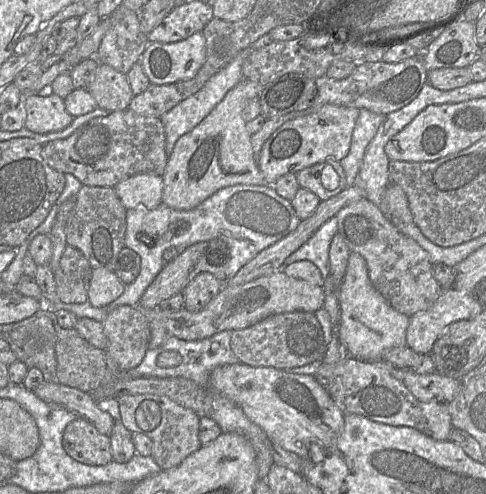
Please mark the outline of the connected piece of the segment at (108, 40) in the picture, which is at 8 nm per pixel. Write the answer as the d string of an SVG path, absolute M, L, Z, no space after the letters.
M128 12L119 21L112 20L112 27L104 35L95 57L100 63L127 74L136 62L140 62L140 56L148 44L148 36L141 31L137 12Z

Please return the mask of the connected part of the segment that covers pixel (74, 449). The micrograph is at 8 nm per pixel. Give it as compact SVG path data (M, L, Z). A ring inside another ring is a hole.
M83 417L66 426L62 443L66 453L81 463L105 465L112 461L110 436L100 433Z

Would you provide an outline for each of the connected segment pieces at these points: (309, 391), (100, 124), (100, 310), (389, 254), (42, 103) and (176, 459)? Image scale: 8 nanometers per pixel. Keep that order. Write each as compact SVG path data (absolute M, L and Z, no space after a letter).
M243 363L226 364L211 371L210 387L237 404L272 442L302 459L310 458L311 444L331 448L344 427L344 413L313 375Z
M130 108L95 117L69 137L43 145L44 158L50 167L71 173L83 185L114 187L139 173L163 175L168 162L164 126L158 117L145 116Z
M272 185L228 186L218 190L191 210L173 209L163 203L153 210L145 207L128 209L125 246L134 250L141 258L141 269L137 278L125 286L122 295L105 307L94 307L88 301L67 304L55 298L55 303L51 303L50 308L53 311L64 309L78 318L86 317L102 322L107 314L118 306L138 306L143 293L164 266L163 253L166 249L172 246L185 249L198 242L216 238L224 240L229 248L229 280L259 252L295 230L300 222L291 201L278 195Z
M363 198L342 208L336 214L336 218L338 234L343 238L350 252L358 253L366 260L371 283L395 310L411 317L433 306L442 288L433 276L433 264L428 254L413 239L403 235L377 206Z
M24 93L23 105L26 110L24 127L35 133L63 130L74 119L66 110L64 99L56 94L39 96L37 93Z
M155 394L123 395L117 398L121 423L132 433L147 435L153 442L152 457L162 470L178 466L201 446L200 417L167 396Z

